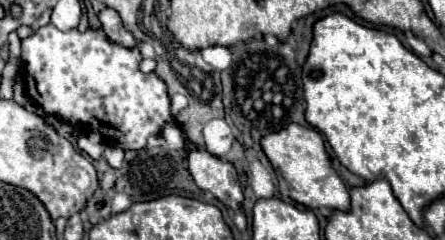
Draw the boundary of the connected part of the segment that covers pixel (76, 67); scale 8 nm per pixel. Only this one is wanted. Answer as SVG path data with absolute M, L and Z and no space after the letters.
M45 25L31 37L23 39L21 61L27 95L37 105L41 105L47 113L61 117L69 125L87 125L89 129L101 133L107 141L119 143L123 149L143 149L149 135L159 131L165 123L173 121L167 85L155 73L145 75L139 71L141 53L137 47L129 51L117 47L115 43L109 43L103 29L87 29L85 33L81 33L77 29L59 31L53 25Z

